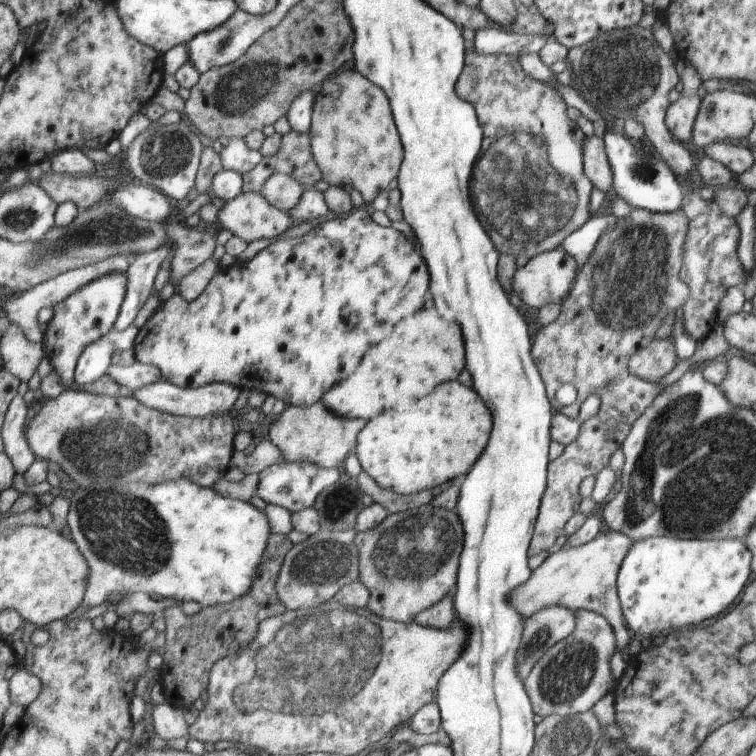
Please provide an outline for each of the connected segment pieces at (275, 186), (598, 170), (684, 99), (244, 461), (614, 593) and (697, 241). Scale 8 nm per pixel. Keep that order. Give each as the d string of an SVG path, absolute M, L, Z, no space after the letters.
M272 174L262 188L261 195L272 206L290 212L291 208L298 206L305 189L302 184L287 174Z
M592 135L585 137L583 142L583 165L586 178L592 186L608 194L613 186L613 174L610 166L604 139Z
M702 93L694 96L681 96L672 103L666 111L666 128L670 130L672 138L675 138L685 147L690 147L692 129L696 120L698 110L700 110Z
M262 440L250 454L246 452L234 452L230 461L230 466L240 468L246 475L257 475L265 468L282 461L282 454L278 446L274 446L270 440Z
M609 529L582 546L550 551L544 562L530 574L530 578L510 592L510 604L514 604L514 610L526 618L544 610L546 606L564 606L573 611L585 609L600 614L614 629L617 650L625 652L632 647L628 645L630 639L638 638L625 625L618 598L617 576L622 560L626 558L633 542L632 538Z
M686 192L681 209L688 218L688 232L679 278L688 286L689 293L674 327L686 330L688 336L698 341L710 334L726 290L743 284L746 272L738 258L740 229L734 217L724 214L713 198L705 200L699 192Z

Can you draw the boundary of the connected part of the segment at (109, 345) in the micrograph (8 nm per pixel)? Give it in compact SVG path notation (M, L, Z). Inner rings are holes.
M133 325L126 330L111 329L109 334L86 346L81 358L78 358L74 383L82 388L106 375L112 354L119 352L122 344L132 346L138 331Z

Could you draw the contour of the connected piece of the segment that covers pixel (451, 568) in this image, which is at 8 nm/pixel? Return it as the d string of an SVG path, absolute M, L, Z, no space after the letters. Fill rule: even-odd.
M430 502L420 505L415 512L388 513L386 520L380 522L378 526L357 532L355 544L360 556L359 581L366 586L366 590L369 590L369 608L371 612L383 619L410 624L415 620L416 614L420 614L422 610L430 608L436 602L440 602L444 596L454 592L458 556L462 552L460 550L462 548L462 524L455 510L444 510L444 508L435 510Z

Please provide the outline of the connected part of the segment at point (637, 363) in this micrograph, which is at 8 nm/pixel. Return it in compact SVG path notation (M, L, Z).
M654 339L646 348L637 350L629 360L628 372L646 380L657 382L674 369L676 360L672 339Z

